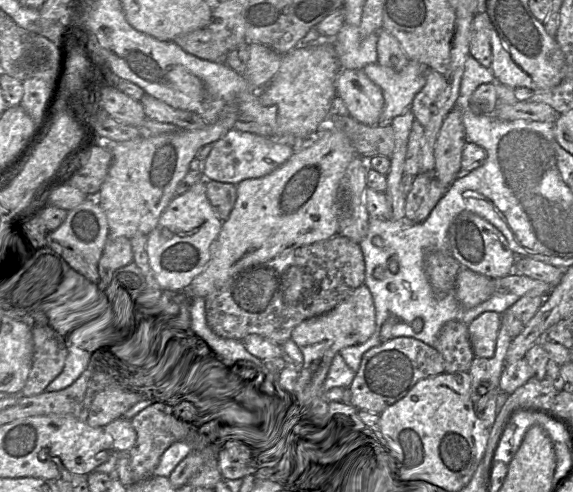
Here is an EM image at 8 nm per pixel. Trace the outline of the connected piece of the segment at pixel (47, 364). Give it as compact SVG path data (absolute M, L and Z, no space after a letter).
M54 324L36 326L33 331L33 362L21 391L24 396L43 393L66 368L70 355L68 337Z

